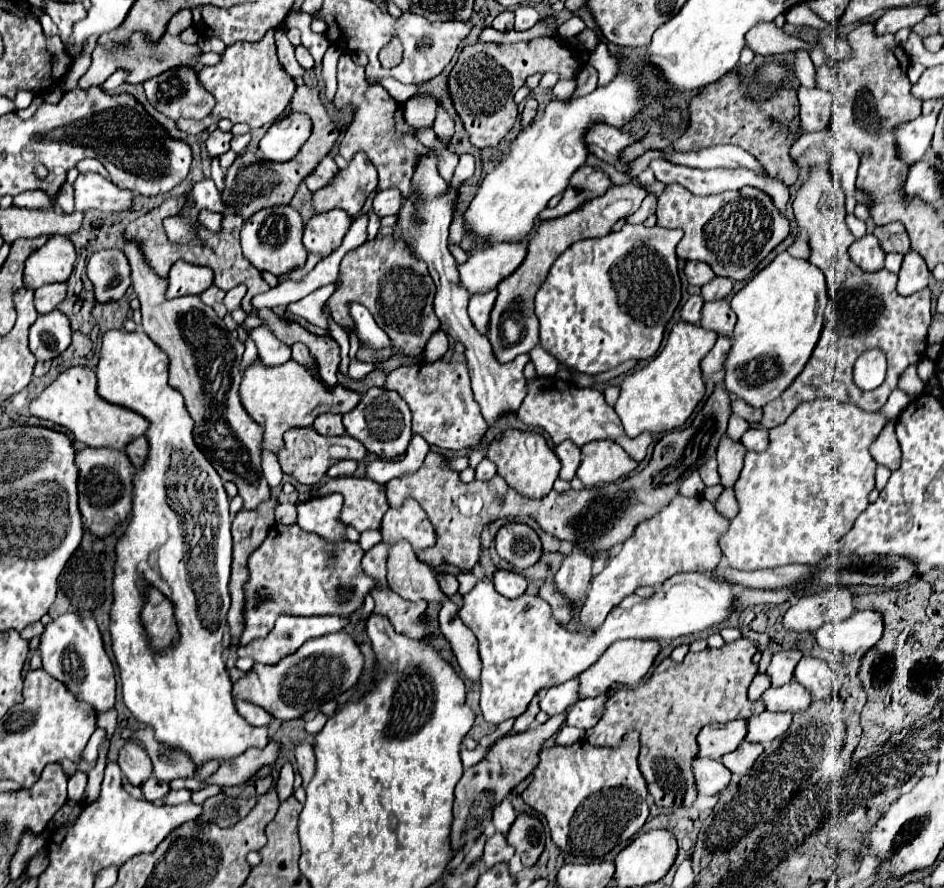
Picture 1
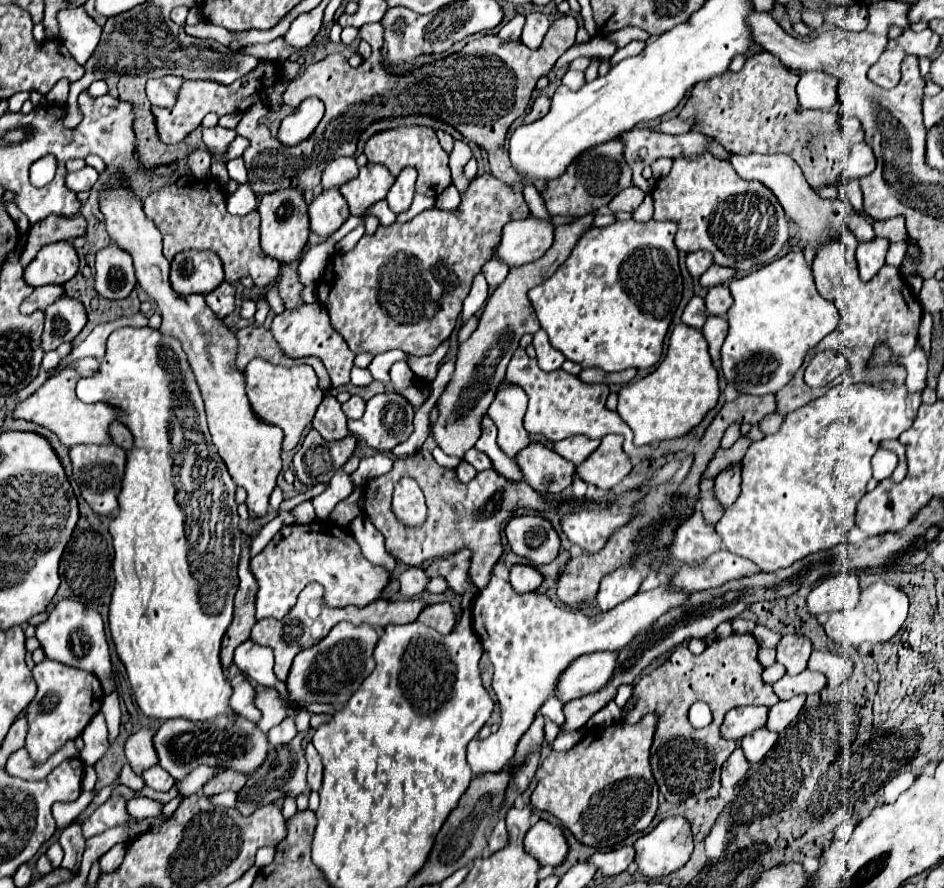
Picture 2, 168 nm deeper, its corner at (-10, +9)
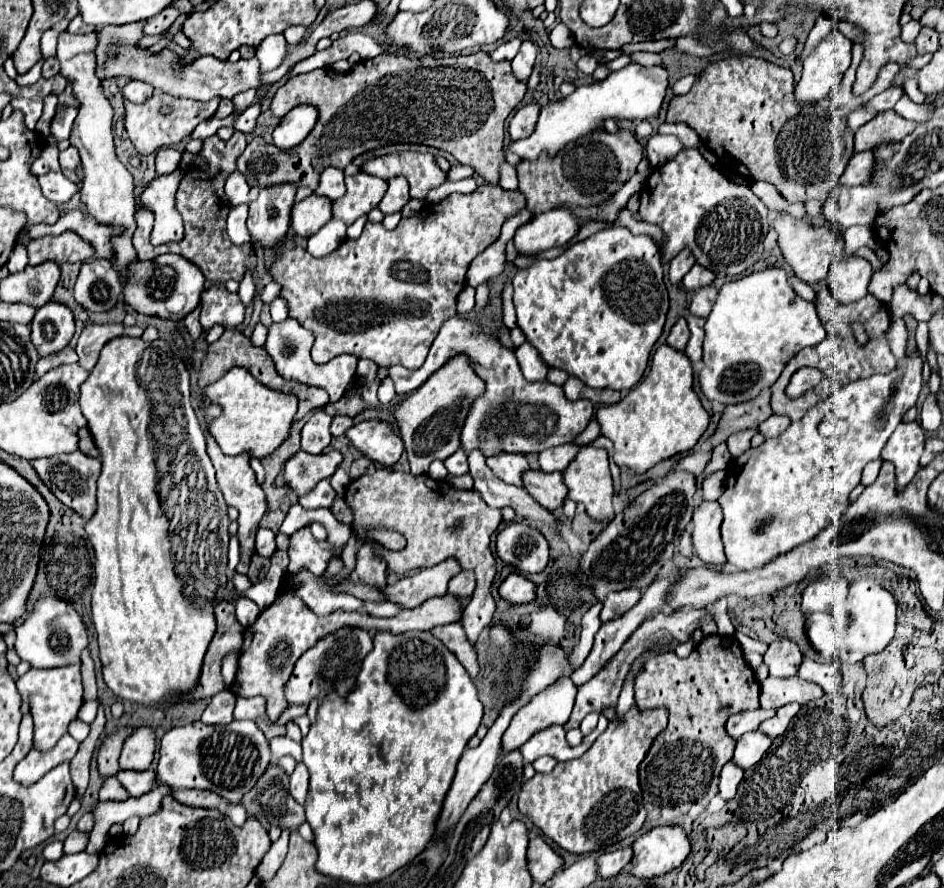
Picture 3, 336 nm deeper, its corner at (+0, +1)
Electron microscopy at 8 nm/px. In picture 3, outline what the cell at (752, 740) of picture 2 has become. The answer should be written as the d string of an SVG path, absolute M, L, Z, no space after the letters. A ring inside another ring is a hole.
M761 731L745 733L743 737L737 739L733 761L741 769L749 769L751 765L755 765L765 755L765 751L769 749L769 745L771 745L771 739L765 733L761 733Z

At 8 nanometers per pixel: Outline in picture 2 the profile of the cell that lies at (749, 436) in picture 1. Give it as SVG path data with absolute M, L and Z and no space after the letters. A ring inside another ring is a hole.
M771 413L771 415L767 415L767 419L763 419L761 423L759 423L759 429L765 433L765 435L771 435L771 433L775 433L775 431L779 431L779 427L783 425L783 415L781 413Z

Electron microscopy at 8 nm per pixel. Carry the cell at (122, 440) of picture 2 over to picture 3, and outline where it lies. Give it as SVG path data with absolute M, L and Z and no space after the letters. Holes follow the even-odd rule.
M83 427L79 431L79 449L85 453L85 455L91 455L91 457L99 457L101 453L97 451L97 445L93 443L93 435L89 435L87 427Z

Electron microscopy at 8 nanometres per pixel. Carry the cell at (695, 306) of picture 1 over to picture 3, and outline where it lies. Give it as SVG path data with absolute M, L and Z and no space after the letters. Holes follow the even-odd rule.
M681 317L681 319L673 325L673 329L671 329L671 333L669 333L669 337L667 337L667 345L677 347L679 351L683 351L685 345L687 345L687 341L689 341L689 327L687 327L687 323L685 323L685 317Z

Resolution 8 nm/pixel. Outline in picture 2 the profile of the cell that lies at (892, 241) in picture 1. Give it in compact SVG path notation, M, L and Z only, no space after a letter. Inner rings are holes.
M903 217L875 221L873 223L873 229L875 229L875 235L877 237L885 237L889 241L905 241L907 239L907 231L905 231Z

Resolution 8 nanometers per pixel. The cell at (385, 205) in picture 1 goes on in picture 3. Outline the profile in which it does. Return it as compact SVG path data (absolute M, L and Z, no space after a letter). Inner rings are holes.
M393 177L389 181L389 189L387 189L385 197L379 203L379 209L383 211L383 215L399 213L407 201L409 201L409 183L407 183L407 179L405 177Z

